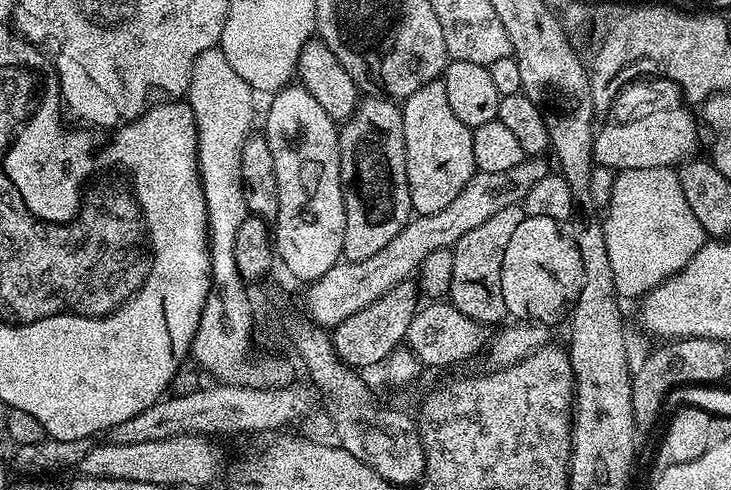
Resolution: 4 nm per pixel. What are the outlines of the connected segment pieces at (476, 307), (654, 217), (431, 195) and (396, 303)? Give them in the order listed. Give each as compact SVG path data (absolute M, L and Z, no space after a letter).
M514 204L492 214L480 226L474 226L468 234L452 248L454 254L454 278L447 299L470 319L483 326L499 325L500 319L508 316L502 296L503 252L513 237L514 230L521 225L526 213L520 204Z
M671 167L621 171L602 219L610 270L614 270L614 286L621 297L640 298L651 292L684 269L706 242L698 218L682 194L680 177Z
M443 79L432 80L414 90L402 104L406 174L410 202L417 216L429 216L454 202L470 178L475 175L472 129L467 128L450 110Z
M407 279L396 284L369 307L364 307L346 318L346 321L340 323L332 332L337 359L357 370L365 370L364 368L378 363L381 365L389 353L405 341L410 322L418 309L416 296L418 297L417 283Z

